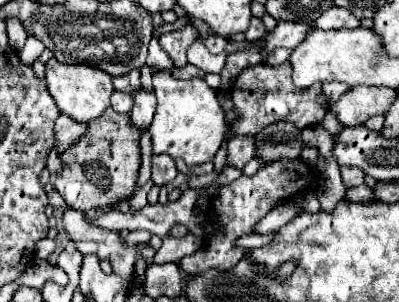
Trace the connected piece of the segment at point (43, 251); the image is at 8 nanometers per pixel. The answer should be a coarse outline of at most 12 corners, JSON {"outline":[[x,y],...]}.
{"outline":[[55,240],[37,242],[35,256],[45,260],[55,250]]}

